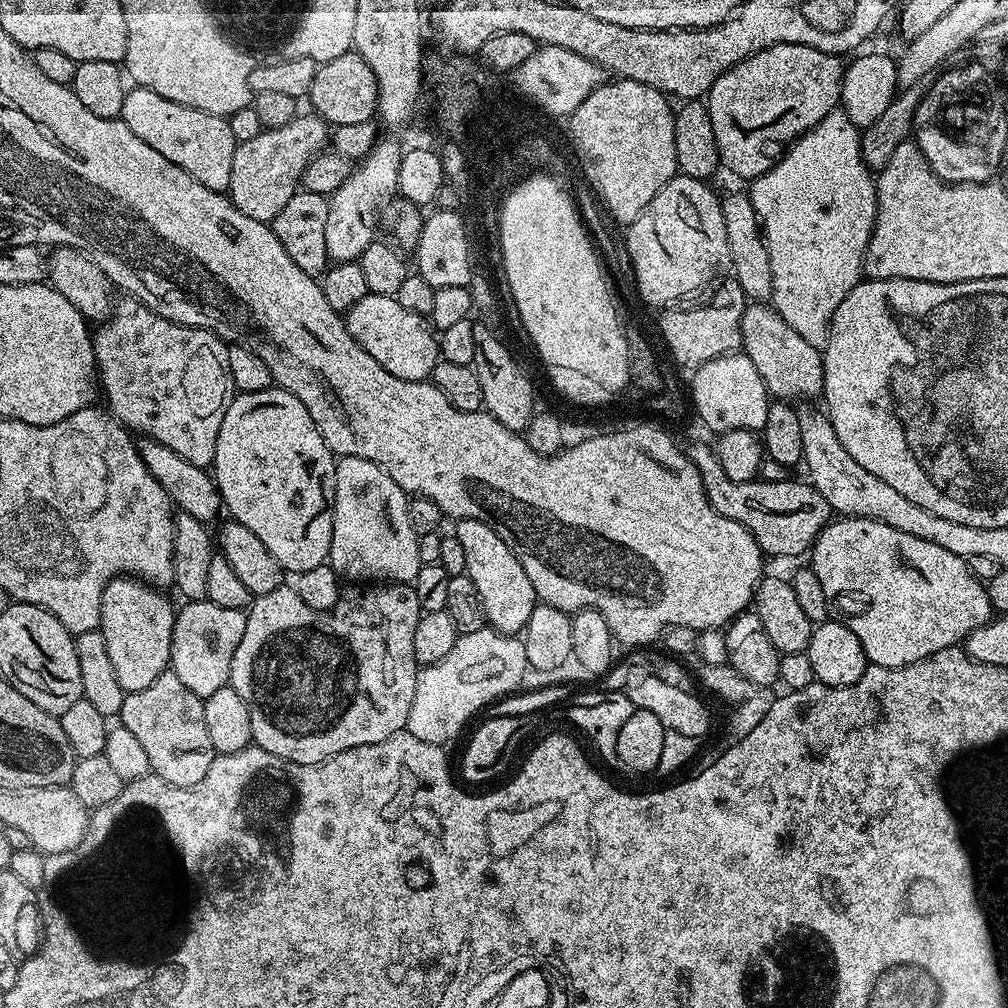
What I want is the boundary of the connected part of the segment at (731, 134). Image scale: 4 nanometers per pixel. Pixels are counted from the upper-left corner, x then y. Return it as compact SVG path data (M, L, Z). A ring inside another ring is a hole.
M775 44L747 56L730 70L723 72L710 86L706 97L710 126L714 126L714 142L718 142L720 163L745 182L766 175L792 143L810 131L826 114L837 111L842 90L845 61L839 55L823 52L805 44Z

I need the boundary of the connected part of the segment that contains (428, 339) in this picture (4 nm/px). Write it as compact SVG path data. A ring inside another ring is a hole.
M373 296L362 298L362 302L346 313L348 333L390 374L403 380L427 381L432 375L436 361L441 359L440 346L429 321L417 312L406 310L394 296Z

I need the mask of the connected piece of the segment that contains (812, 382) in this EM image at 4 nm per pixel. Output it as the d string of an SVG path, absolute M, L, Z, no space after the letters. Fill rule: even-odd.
M752 302L742 314L742 338L744 355L754 362L762 382L768 388L769 397L780 402L812 402L824 390L824 358L821 349L810 346L799 334L794 334L790 326L768 302Z

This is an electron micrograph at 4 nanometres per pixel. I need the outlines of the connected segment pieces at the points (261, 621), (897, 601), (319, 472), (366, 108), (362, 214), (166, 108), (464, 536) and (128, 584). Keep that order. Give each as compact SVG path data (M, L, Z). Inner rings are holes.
M372 582L367 586L348 586L341 591L338 602L330 609L323 612L322 610L310 610L310 606L306 606L306 602L302 602L302 598L298 598L295 587L281 586L270 590L270 594L262 594L253 599L250 607L246 612L246 634L242 634L242 642L238 642L238 650L234 650L234 662L230 662L230 687L238 694L238 698L242 698L242 702L246 702L246 706L250 710L250 730L252 731L252 744L257 748L266 750L270 754L274 754L283 760L290 762L298 762L299 764L320 764L323 760L328 760L334 754L342 754L342 750L350 750L358 746L366 746L374 742L386 742L386 738L390 738L394 734L405 731L408 727L408 719L410 718L410 706L414 706L414 690L416 689L416 674L418 665L414 658L414 626L418 626L421 618L420 603L418 602L418 594L412 584L393 584L391 582Z
M861 516L829 520L812 543L811 556L810 566L814 574L818 574L818 582L822 582L831 615L858 634L869 664L901 668L925 660L938 654L938 650L955 648L967 641L971 632L993 619L994 609L987 587L968 568L965 557L950 554L950 550L942 550L942 546L934 546L934 542L914 538L914 534L902 534L902 530L877 520Z
M273 386L266 390L233 395L232 401L224 409L222 430L218 430L218 446L214 450L210 472L215 479L216 489L220 492L223 507L228 512L227 515L242 526L246 526L246 530L252 531L262 541L262 546L266 546L266 550L274 554L274 558L285 573L295 574L314 570L314 566L328 560L328 551L332 541L332 504L336 501L336 461L337 457L329 450L328 443L322 438L318 426L314 426L314 418L310 418L310 410L306 410L306 406L302 406L302 402L294 394L290 394L279 386Z
M355 50L346 54L338 54L338 58L330 58L330 62L319 65L314 74L314 82L310 86L307 99L312 100L311 111L322 117L329 125L354 126L354 122L366 122L377 115L380 99L378 98L378 82L370 66L366 66L366 58L362 58Z
M377 139L368 155L353 167L350 178L338 186L328 197L326 214L326 250L329 261L337 264L351 264L359 261L360 256L377 239L376 214L380 204L397 195L398 166L402 147L396 140Z
M129 87L124 93L119 119L124 121L146 146L158 150L162 158L174 162L186 174L190 174L202 186L215 192L224 192L230 182L230 166L234 166L234 150L237 143L230 126L223 116L215 116L197 108L187 108L178 102L154 94L154 90Z
M458 520L454 527L454 535L462 542L466 554L466 575L474 582L474 590L478 590L485 621L498 632L523 633L538 601L530 578L526 578L526 570L522 570L522 562L514 558L510 546L506 546L490 526L477 520Z
M127 574L110 581L102 594L98 630L106 638L114 675L126 694L146 690L154 678L169 671L177 609L164 595L161 589Z

